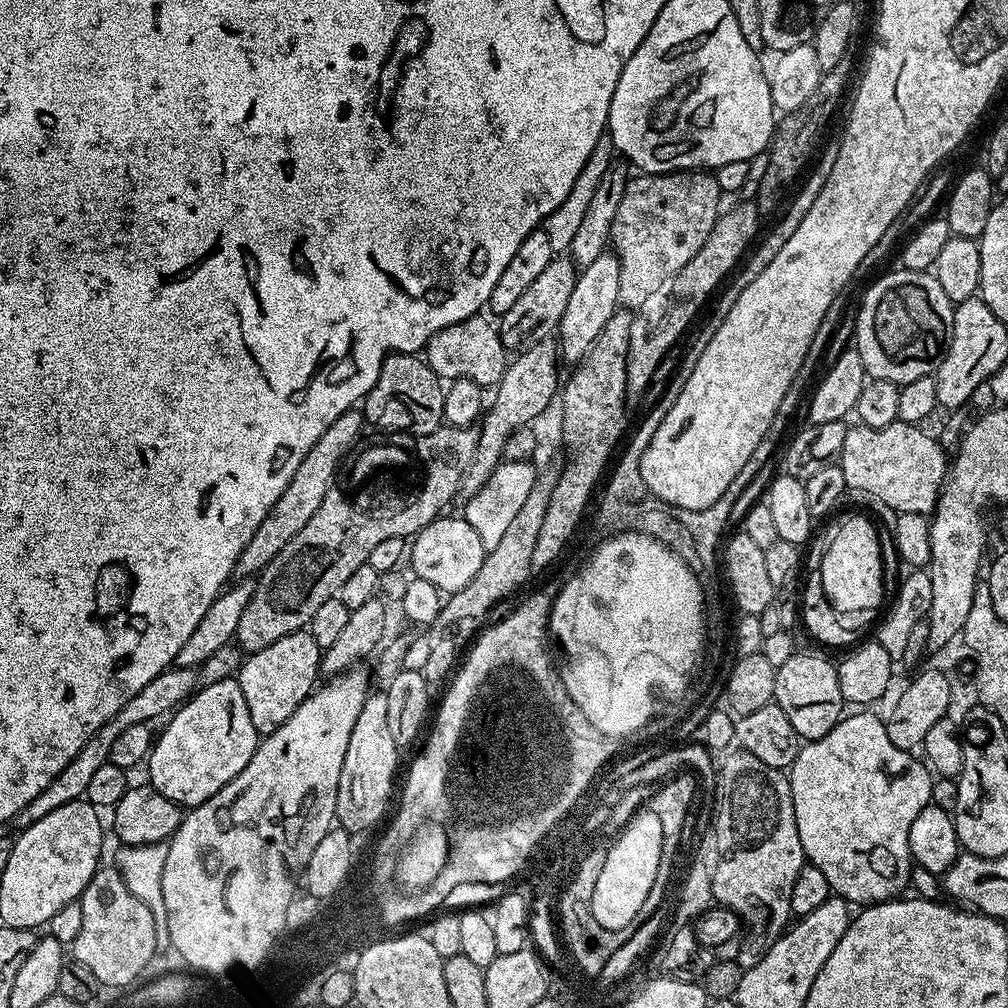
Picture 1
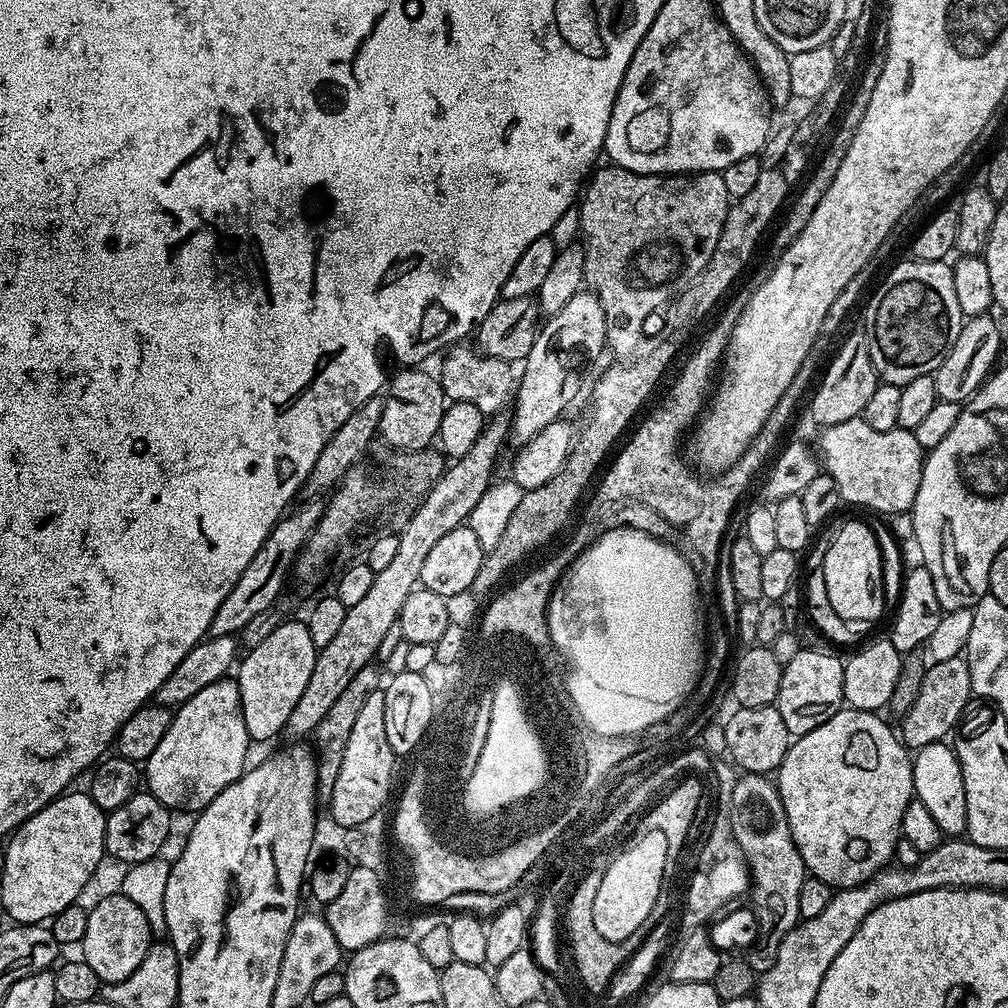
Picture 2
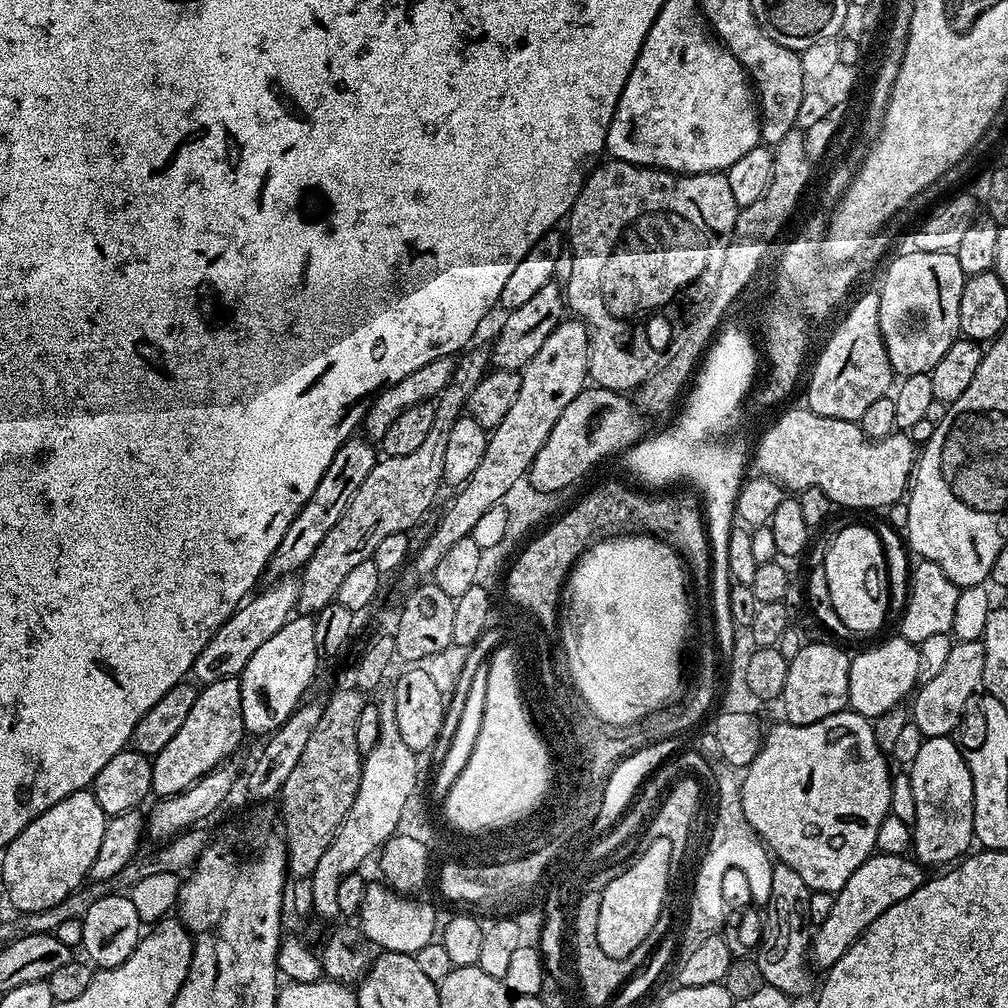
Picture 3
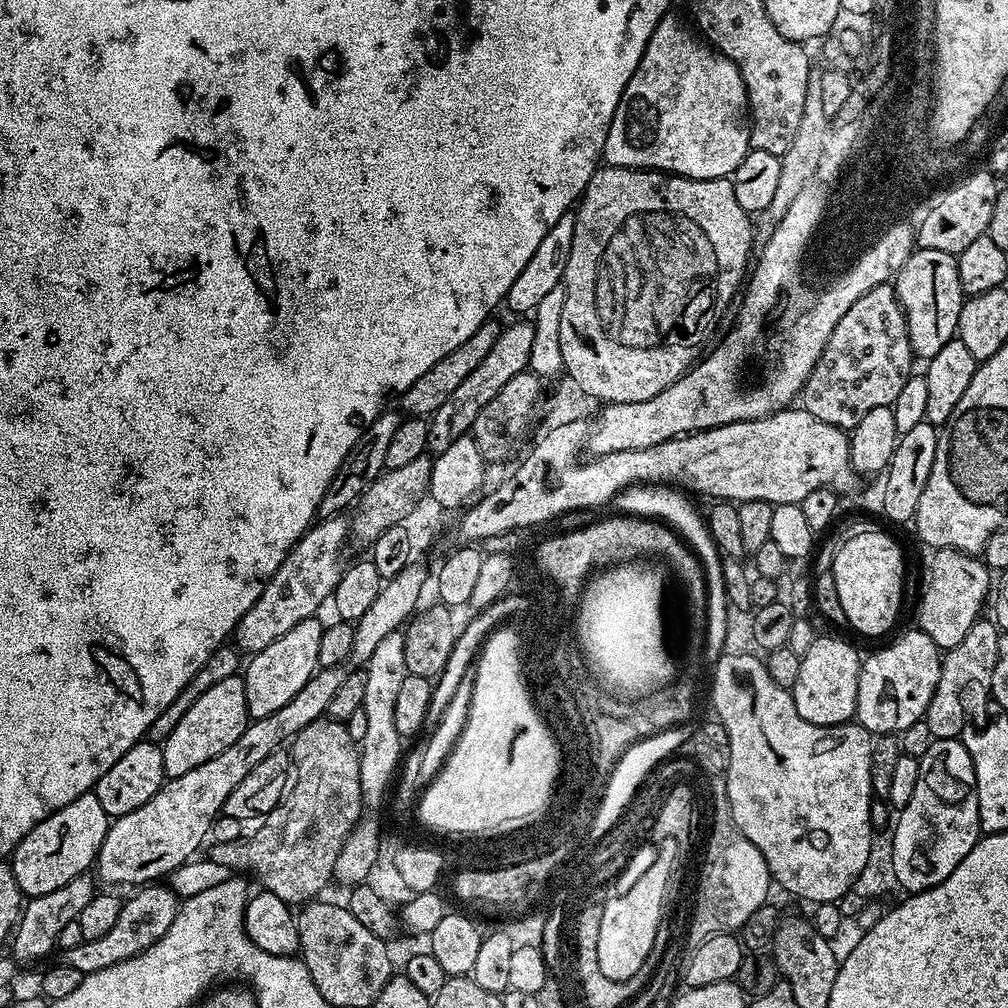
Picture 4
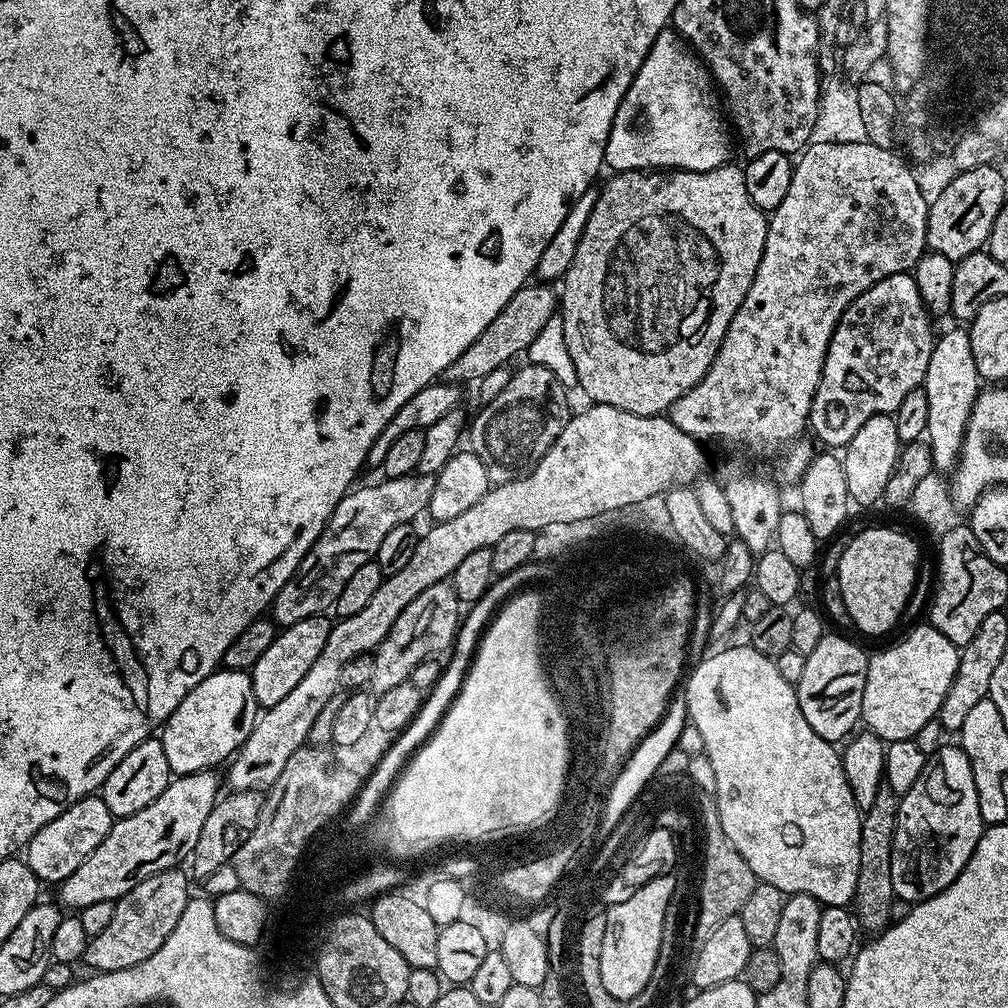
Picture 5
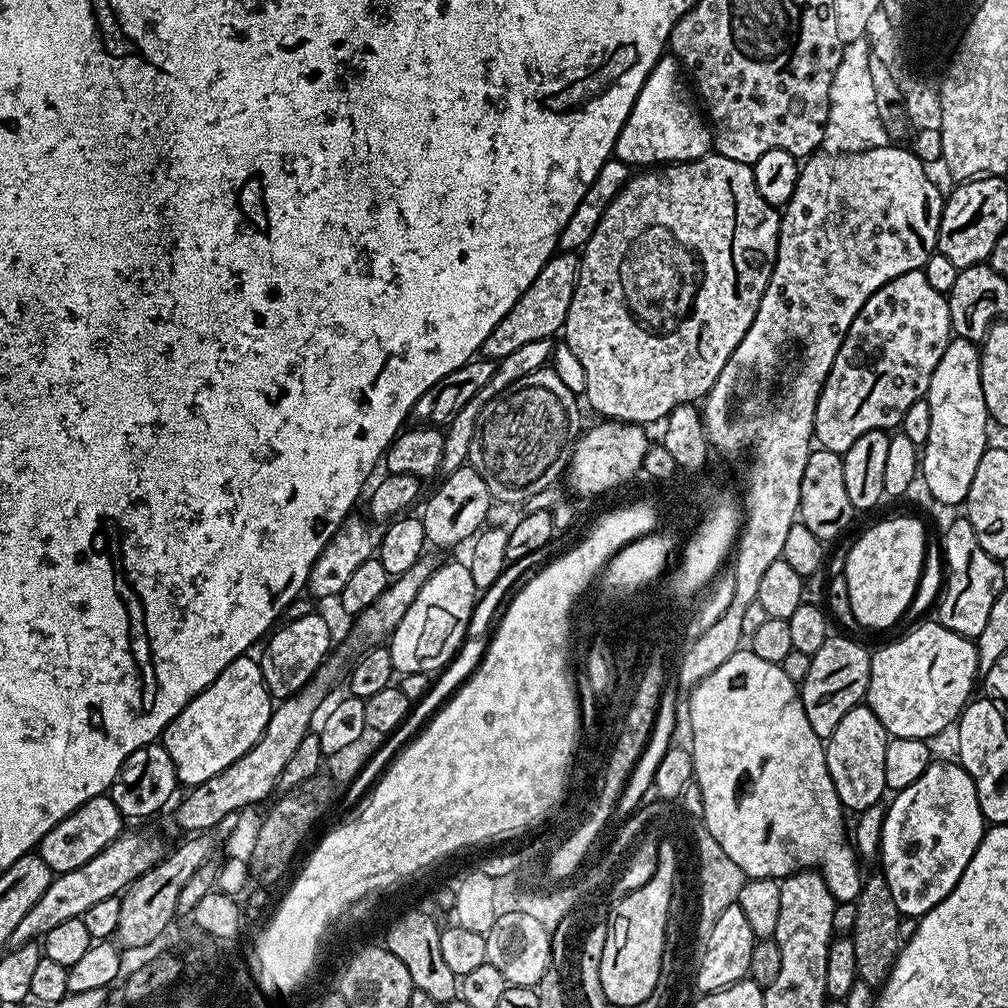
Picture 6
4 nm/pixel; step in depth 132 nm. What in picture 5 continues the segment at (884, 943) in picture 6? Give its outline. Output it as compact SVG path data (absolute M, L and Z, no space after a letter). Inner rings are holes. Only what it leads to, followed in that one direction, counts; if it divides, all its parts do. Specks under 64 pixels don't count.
M881 783L874 794L874 806L863 809L860 817L860 841L858 842L858 886L854 890L854 915L859 927L868 934L879 934L888 927L892 916L892 900L897 899L894 890L894 878L890 878L894 834L898 826L900 797L890 790L890 786Z

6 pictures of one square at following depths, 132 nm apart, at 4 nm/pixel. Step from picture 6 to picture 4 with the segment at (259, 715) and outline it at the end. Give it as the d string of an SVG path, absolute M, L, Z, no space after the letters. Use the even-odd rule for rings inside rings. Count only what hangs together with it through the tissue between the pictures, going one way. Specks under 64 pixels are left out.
M243 675L222 678L218 686L210 686L210 690L206 690L206 694L202 694L202 698L198 698L186 714L182 714L182 722L178 722L178 726L174 726L174 730L162 741L165 777L181 776L194 770L194 766L202 766L202 762L210 762L214 754L222 754L226 746L238 742L248 723L250 717Z

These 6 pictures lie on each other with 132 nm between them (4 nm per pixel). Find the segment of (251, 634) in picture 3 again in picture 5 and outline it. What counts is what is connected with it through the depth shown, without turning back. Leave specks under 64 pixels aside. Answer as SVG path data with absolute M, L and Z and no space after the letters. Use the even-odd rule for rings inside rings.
M413 474L381 481L365 488L353 487L340 499L322 534L302 558L299 570L272 601L270 616L277 625L287 626L327 613L335 605L338 594L342 594L342 586L346 586L350 574L375 557L378 546L382 546L382 538L386 538L394 526L412 524L415 516L423 517L427 513L430 494L434 494L435 475Z

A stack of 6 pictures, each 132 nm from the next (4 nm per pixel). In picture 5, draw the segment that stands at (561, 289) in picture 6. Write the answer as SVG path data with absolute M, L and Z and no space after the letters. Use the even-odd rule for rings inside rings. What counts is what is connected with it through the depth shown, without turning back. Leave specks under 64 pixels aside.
M529 282L524 287L517 290L514 298L502 306L498 318L462 350L454 362L450 362L448 369L444 371L443 379L449 384L467 386L468 383L478 382L486 378L486 374L494 374L494 370L511 365L515 356L523 357L527 353L529 346L538 337L546 322L558 312L558 292L551 283L548 282Z

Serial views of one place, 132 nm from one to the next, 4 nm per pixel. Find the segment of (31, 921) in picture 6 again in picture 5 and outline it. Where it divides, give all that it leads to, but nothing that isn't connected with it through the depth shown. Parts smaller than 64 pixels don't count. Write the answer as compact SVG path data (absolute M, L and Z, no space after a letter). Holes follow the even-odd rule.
M209 770L176 776L168 781L166 790L162 790L162 794L158 794L150 806L129 816L119 817L86 862L82 862L74 874L60 881L59 903L65 909L79 910L94 906L94 902L115 902L134 890L138 882L177 867L181 863L179 860L187 861L198 842L198 834L202 834L202 825L206 818L210 818L210 810L214 810L222 795L222 780L216 774Z

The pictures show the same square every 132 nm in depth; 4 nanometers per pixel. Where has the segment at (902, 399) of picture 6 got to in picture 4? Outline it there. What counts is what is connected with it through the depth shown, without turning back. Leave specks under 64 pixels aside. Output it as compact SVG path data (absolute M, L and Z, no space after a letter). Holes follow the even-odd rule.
M891 283L874 286L874 290L862 294L862 298L858 298L858 302L854 302L854 306L850 306L850 310L842 314L838 326L834 326L824 353L820 355L810 378L804 383L802 407L814 414L814 418L830 422L830 426L851 430L858 422L862 422L866 414L870 414L870 410L878 406L891 406L894 398L898 398L902 386L906 386L909 376L913 375L912 360L914 361L914 353L908 323L895 287Z

